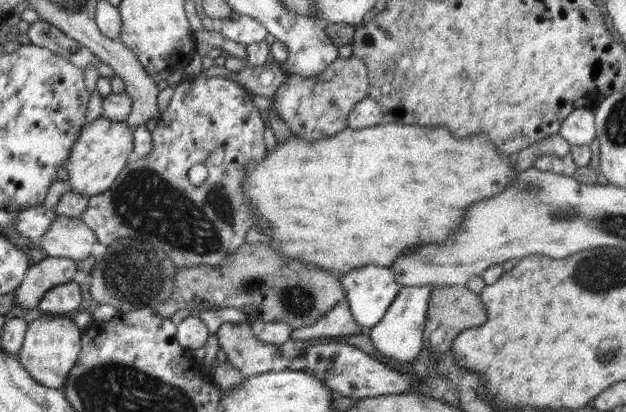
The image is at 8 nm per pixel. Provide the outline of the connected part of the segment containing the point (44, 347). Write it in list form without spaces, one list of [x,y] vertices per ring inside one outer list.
[[[45,313],[28,323],[28,328],[17,354],[19,363],[29,372],[35,381],[47,387],[63,389],[67,374],[74,368],[81,349],[82,331],[71,318],[65,315]]]

